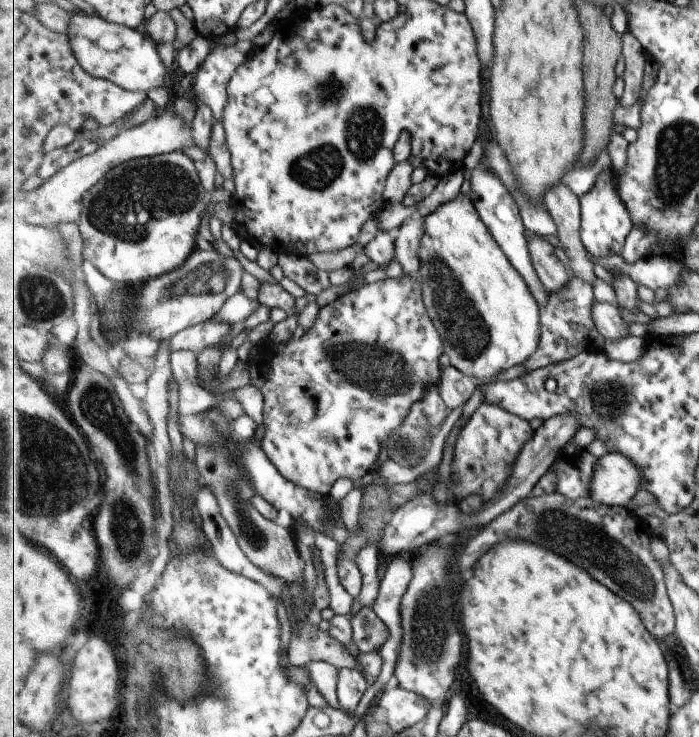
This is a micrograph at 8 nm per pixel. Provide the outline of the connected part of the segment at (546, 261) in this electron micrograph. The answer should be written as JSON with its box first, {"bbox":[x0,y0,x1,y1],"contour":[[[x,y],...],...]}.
{"bbox":[526,229,570,294],"contour":[[[530,229],[526,230],[526,235],[535,270],[544,287],[549,294],[560,291],[570,279],[569,268],[557,258],[555,246],[549,240],[545,240],[543,235]]]}

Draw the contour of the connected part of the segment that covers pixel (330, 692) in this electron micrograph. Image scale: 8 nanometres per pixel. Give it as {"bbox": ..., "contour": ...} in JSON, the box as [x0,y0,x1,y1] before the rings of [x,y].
{"bbox":[306,661,341,709],"contour":[[[315,661],[308,663],[306,670],[309,680],[325,696],[325,702],[331,708],[341,709],[337,696],[339,668],[327,661]]]}

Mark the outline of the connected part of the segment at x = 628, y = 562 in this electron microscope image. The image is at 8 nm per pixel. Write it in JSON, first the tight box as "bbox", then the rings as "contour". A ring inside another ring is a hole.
{"bbox":[459,491,676,640],"contour":[[[555,491],[538,497],[529,496],[481,528],[479,533],[467,542],[467,546],[459,556],[459,568],[463,570],[461,574],[465,574],[465,578],[471,578],[473,568],[479,564],[479,560],[491,548],[505,542],[505,538],[537,542],[537,544],[567,557],[581,568],[587,569],[587,572],[591,572],[595,576],[595,580],[607,585],[607,588],[610,588],[614,594],[622,596],[631,604],[635,604],[647,620],[649,620],[649,608],[651,608],[651,622],[647,622],[647,628],[651,628],[651,632],[655,632],[655,636],[658,636],[659,640],[663,640],[667,634],[675,634],[676,614],[674,613],[674,606],[668,595],[662,566],[650,549],[651,535],[655,534],[655,530],[651,529],[649,522],[634,515],[629,508],[601,504],[591,496],[573,500],[563,493]],[[653,589],[655,589],[655,624],[653,624]]]}

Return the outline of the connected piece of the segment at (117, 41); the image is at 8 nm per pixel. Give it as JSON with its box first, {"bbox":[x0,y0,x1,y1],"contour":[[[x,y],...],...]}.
{"bbox":[68,10,167,92],"contour":[[[80,10],[77,14],[71,12],[72,19],[69,25],[68,37],[75,53],[76,60],[79,64],[93,76],[110,80],[127,90],[133,92],[149,92],[151,88],[163,86],[165,78],[167,78],[167,67],[163,64],[161,56],[157,54],[158,43],[151,38],[147,32],[142,29],[132,29],[131,27],[112,23],[84,10]]]}

